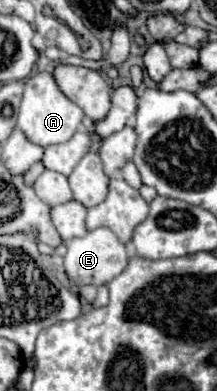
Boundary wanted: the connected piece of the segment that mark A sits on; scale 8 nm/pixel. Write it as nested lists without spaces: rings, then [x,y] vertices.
[[[36,73],[26,81],[24,97],[22,97],[20,111],[18,111],[18,129],[24,131],[28,141],[40,147],[48,147],[54,143],[66,143],[78,131],[82,117],[84,117],[82,109],[58,89],[50,73]]]

